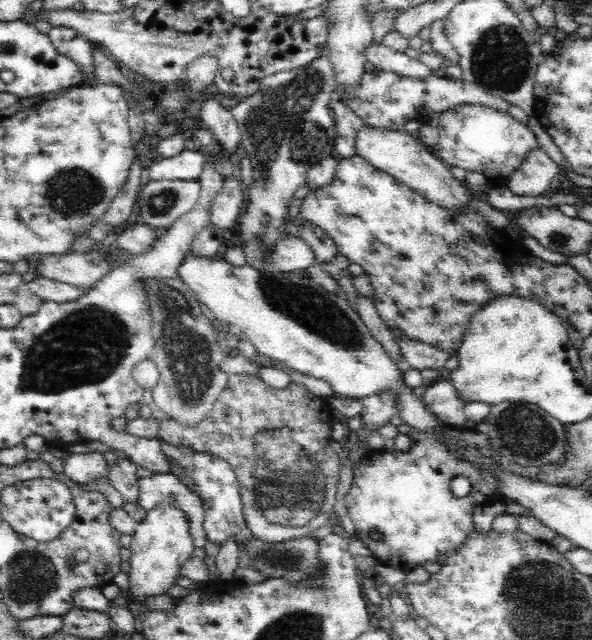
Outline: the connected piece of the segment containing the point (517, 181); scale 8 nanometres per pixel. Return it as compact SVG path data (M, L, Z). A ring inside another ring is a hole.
M543 150L534 151L510 179L508 187L515 195L525 198L543 196L553 186L559 167Z

